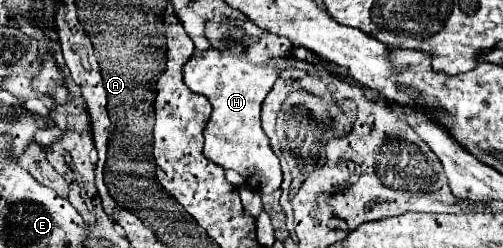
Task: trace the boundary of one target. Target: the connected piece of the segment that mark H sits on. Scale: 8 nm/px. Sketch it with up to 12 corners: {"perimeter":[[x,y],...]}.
{"perimeter":[[194,50],[184,82],[212,116],[204,156],[258,194],[282,184],[260,106],[286,68],[342,76],[324,60],[252,64]]}

